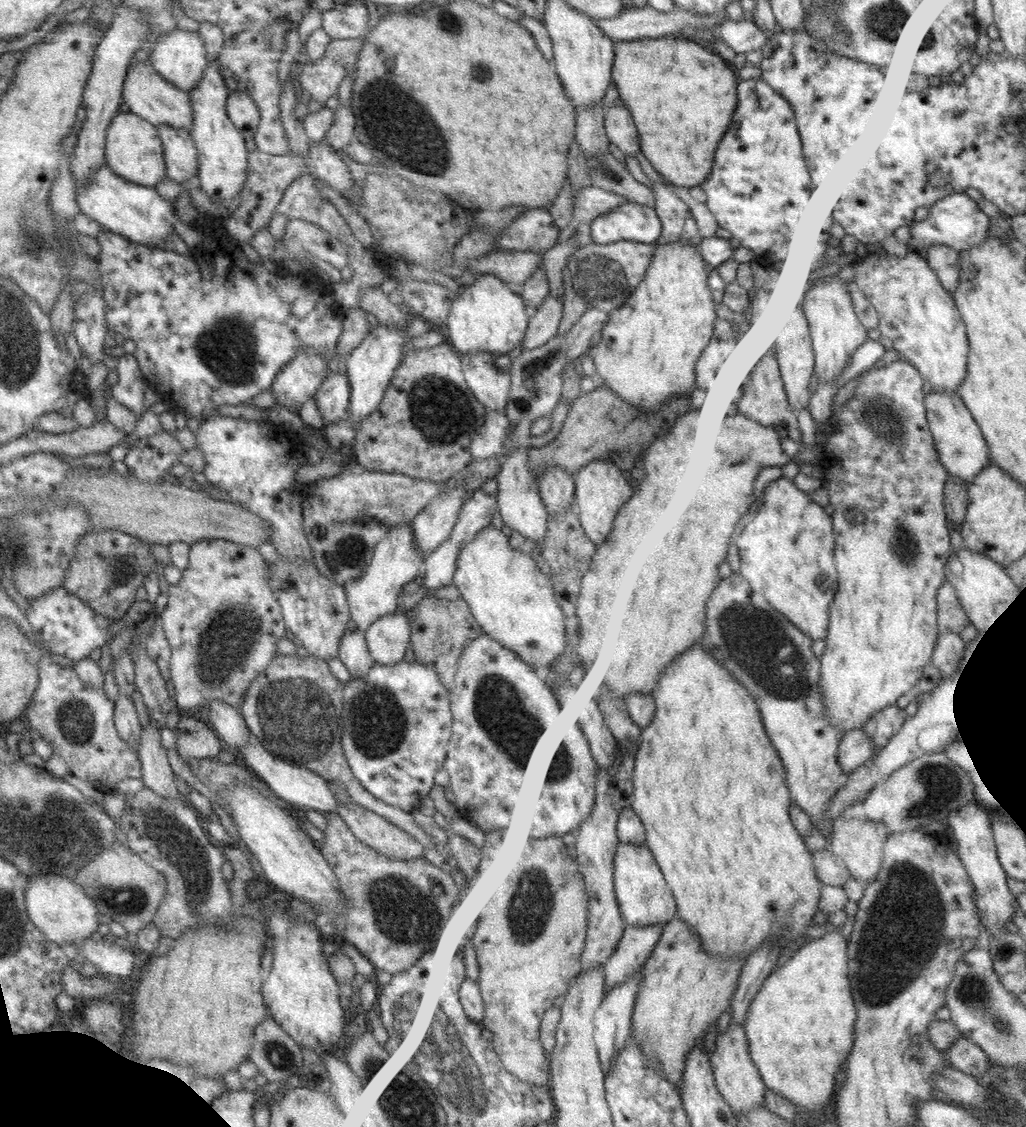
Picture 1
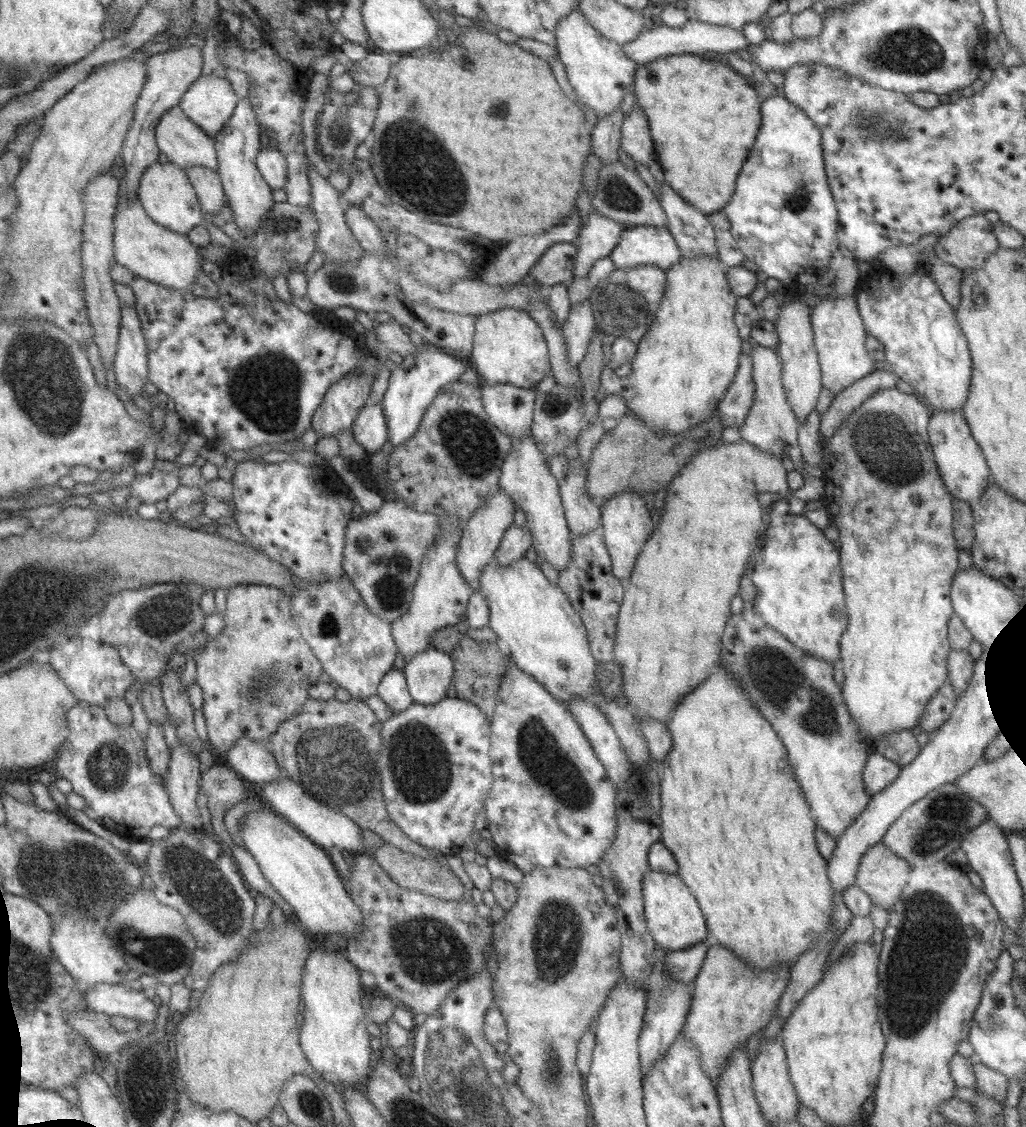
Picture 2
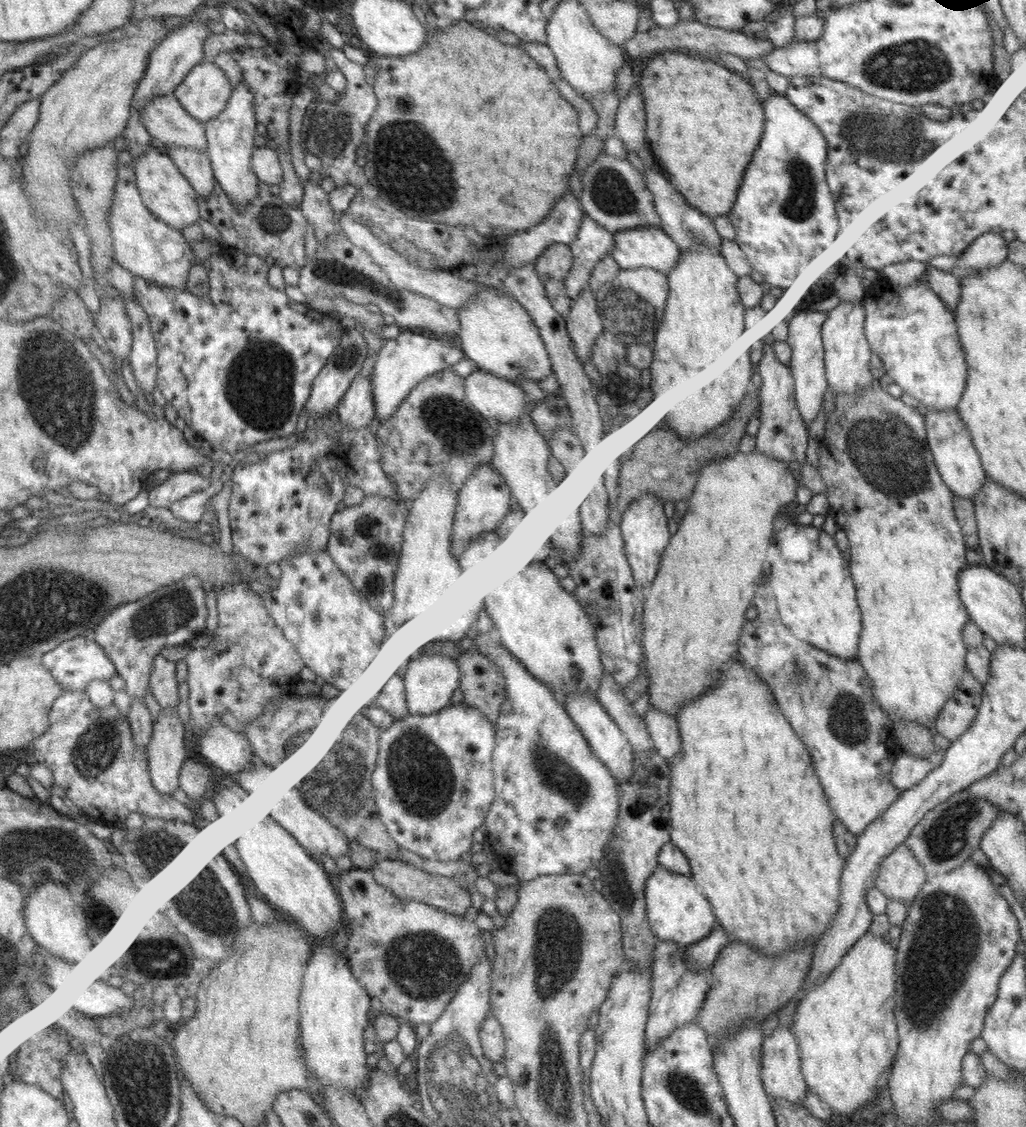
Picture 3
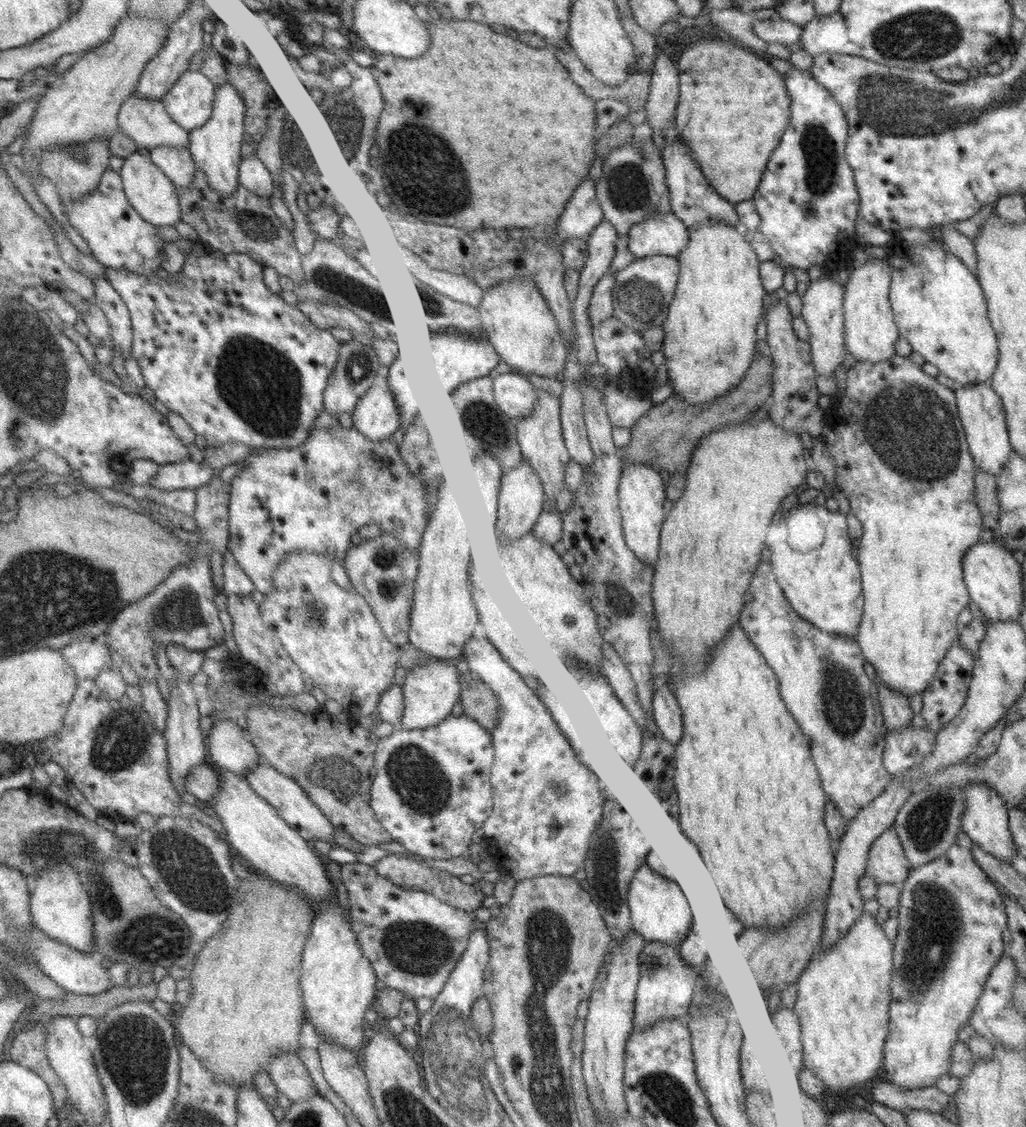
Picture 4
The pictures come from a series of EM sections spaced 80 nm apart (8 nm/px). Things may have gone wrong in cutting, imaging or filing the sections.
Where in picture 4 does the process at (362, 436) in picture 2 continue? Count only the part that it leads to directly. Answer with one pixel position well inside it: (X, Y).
(376, 418)

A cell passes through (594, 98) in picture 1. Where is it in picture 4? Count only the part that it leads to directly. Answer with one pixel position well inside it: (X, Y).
(595, 33)

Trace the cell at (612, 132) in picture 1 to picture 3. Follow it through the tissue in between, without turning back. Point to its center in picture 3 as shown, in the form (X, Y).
(630, 122)

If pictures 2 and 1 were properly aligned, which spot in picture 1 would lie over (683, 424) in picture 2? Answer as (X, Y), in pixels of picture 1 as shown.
(660, 386)

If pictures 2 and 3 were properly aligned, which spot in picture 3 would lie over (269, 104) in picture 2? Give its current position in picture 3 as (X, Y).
(262, 99)

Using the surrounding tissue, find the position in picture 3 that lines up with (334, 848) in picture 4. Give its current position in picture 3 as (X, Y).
(333, 854)

